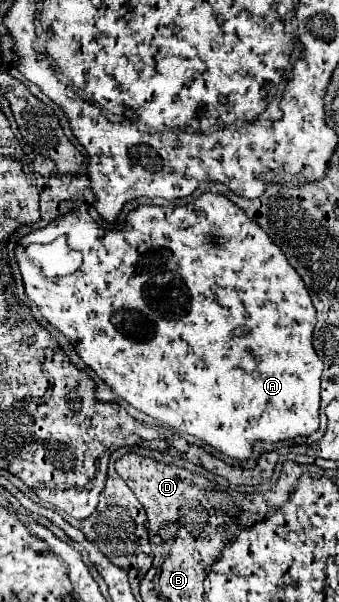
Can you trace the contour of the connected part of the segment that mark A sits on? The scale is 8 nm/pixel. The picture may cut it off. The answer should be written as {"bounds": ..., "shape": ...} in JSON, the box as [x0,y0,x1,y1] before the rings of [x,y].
{"bounds":[16,192,322,460],"shape":[[[206,192],[202,194],[194,204],[178,206],[178,208],[162,208],[162,206],[140,206],[138,210],[132,210],[132,214],[126,220],[124,230],[106,230],[102,228],[86,208],[76,208],[64,216],[58,216],[54,222],[50,222],[46,228],[34,230],[32,234],[24,236],[20,240],[20,246],[32,244],[32,240],[54,240],[56,234],[66,234],[70,248],[80,250],[84,256],[84,264],[80,266],[80,278],[60,278],[60,280],[48,280],[42,276],[40,268],[28,260],[24,250],[16,250],[18,266],[24,278],[26,294],[30,300],[36,302],[36,306],[42,310],[42,314],[48,318],[48,322],[66,334],[80,358],[128,404],[134,408],[154,416],[156,420],[176,428],[184,430],[188,434],[194,434],[202,442],[210,444],[218,452],[236,458],[246,460],[252,454],[252,444],[256,440],[268,440],[278,442],[286,438],[296,436],[310,436],[318,430],[318,410],[320,410],[320,374],[322,374],[322,360],[318,358],[314,346],[312,346],[312,332],[316,324],[316,310],[312,306],[312,298],[300,278],[300,274],[288,264],[284,252],[268,238],[268,234],[250,220],[238,206],[234,206],[224,196]]]}

